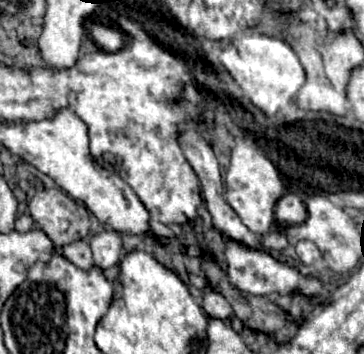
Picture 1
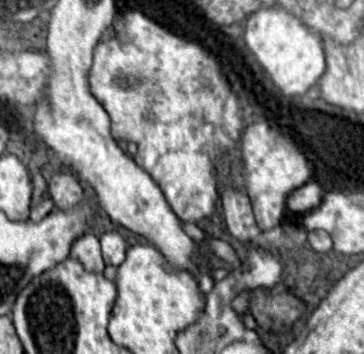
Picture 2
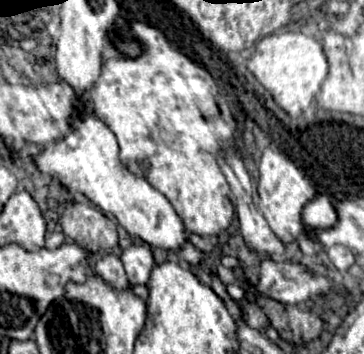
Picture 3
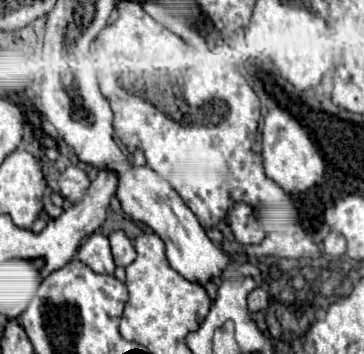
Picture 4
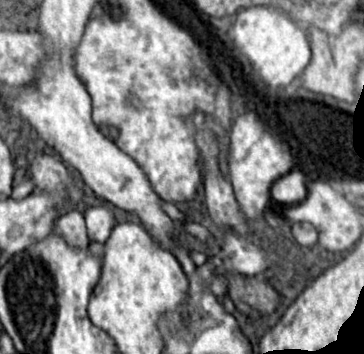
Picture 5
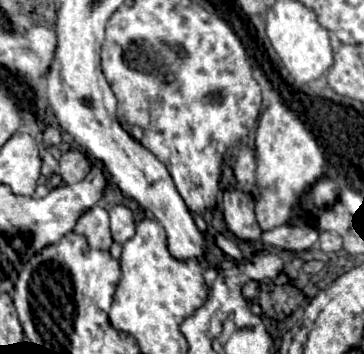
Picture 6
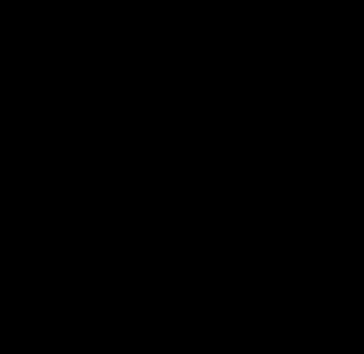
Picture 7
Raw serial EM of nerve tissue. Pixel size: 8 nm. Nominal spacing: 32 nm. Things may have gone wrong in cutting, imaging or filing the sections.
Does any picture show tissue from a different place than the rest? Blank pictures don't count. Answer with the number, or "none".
none

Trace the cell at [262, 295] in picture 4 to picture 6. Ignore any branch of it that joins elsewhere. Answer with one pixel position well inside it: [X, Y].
[250, 291]

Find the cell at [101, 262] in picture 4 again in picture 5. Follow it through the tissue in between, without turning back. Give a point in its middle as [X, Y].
[72, 227]

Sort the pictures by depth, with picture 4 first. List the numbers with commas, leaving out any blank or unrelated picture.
4, 6, 2, 5, 3, 1

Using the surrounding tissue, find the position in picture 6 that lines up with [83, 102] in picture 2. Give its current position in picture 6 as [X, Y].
[92, 80]

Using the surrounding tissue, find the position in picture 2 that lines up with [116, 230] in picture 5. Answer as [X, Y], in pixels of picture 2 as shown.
[131, 253]

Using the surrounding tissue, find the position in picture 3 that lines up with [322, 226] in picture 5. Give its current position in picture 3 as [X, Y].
[358, 247]

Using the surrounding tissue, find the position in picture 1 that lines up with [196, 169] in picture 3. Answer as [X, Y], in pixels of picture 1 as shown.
[165, 160]

